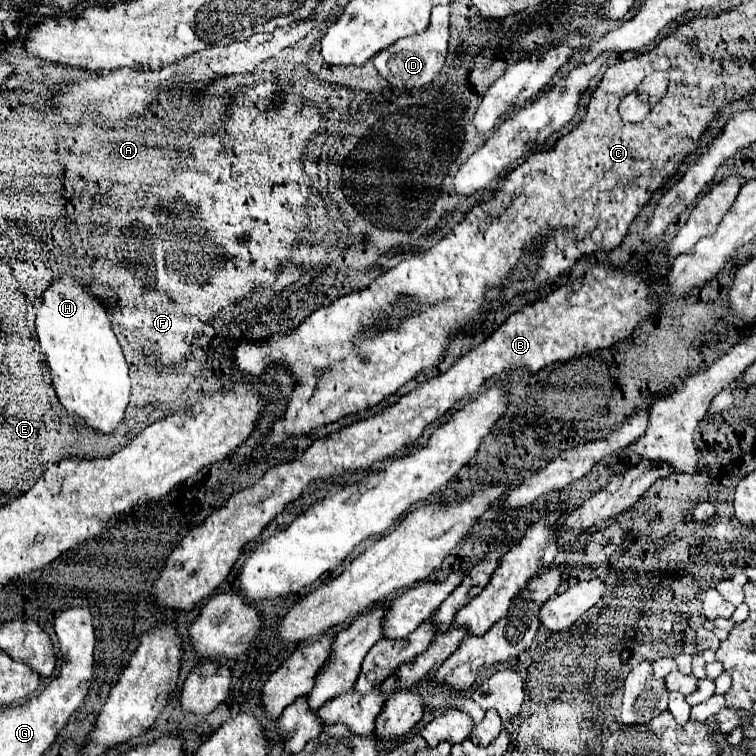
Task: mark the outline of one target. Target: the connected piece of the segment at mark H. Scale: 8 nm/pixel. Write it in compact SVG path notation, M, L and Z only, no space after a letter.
M66 274L44 292L44 304L36 314L36 332L62 408L72 416L84 418L100 434L114 432L128 406L130 376L100 300L90 296L78 280Z

